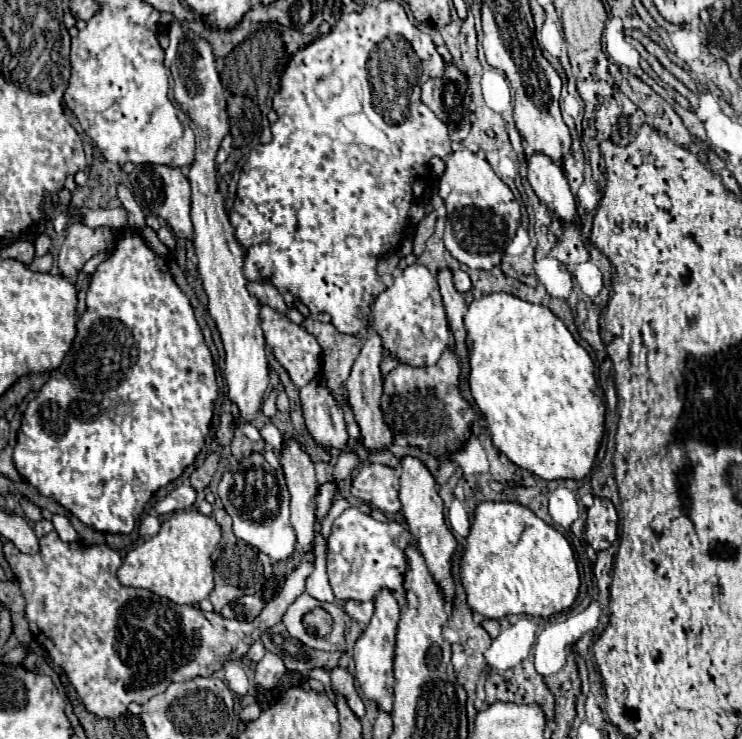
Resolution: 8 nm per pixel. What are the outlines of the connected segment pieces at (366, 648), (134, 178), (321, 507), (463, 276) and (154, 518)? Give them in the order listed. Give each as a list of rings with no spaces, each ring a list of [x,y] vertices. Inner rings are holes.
[[[384,589],[376,601],[376,611],[372,621],[368,623],[366,631],[358,637],[354,645],[354,661],[356,661],[356,681],[360,683],[360,689],[364,691],[366,699],[374,701],[382,711],[392,711],[392,687],[394,687],[394,647],[396,647],[396,627],[400,621],[400,607],[394,599],[394,595]]]
[[[144,163],[144,165],[136,165],[134,171],[128,175],[128,179],[132,185],[134,197],[142,207],[148,207],[152,215],[162,217],[178,237],[194,239],[194,229],[190,221],[190,181],[182,169]]]
[[[332,481],[330,483],[324,483],[322,489],[316,495],[316,533],[320,531],[320,523],[322,523],[324,515],[328,513],[334,497],[336,497],[336,485]]]
[[[458,269],[456,273],[454,273],[454,285],[456,285],[456,289],[460,291],[460,293],[466,293],[466,291],[470,291],[470,277],[468,277],[468,273],[466,271],[462,271],[462,269]]]
[[[148,515],[146,519],[142,519],[142,525],[140,525],[140,535],[156,535],[160,531],[160,517],[158,515]]]

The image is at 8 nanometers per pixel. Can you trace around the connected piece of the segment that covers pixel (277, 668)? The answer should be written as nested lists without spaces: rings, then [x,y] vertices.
[[[266,653],[262,657],[262,661],[256,665],[254,687],[264,689],[264,691],[272,691],[276,687],[276,683],[280,681],[280,677],[284,675],[284,671],[286,671],[286,667],[284,667],[282,659],[274,653]]]

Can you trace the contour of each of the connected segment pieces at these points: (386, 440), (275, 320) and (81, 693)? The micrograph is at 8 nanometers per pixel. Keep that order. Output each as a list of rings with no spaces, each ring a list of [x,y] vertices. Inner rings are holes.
[[[372,333],[372,337],[368,337],[368,343],[362,347],[360,355],[356,363],[352,365],[352,373],[346,381],[346,391],[348,391],[348,401],[352,407],[352,413],[360,425],[360,433],[362,433],[362,445],[368,451],[384,451],[392,445],[392,431],[388,429],[388,425],[382,419],[382,411],[380,411],[380,395],[382,395],[382,373],[380,373],[380,363],[384,357],[384,347],[380,343],[380,335]]]
[[[262,307],[260,309],[260,327],[264,331],[266,337],[266,345],[272,347],[272,353],[276,357],[276,361],[290,373],[290,379],[294,381],[294,385],[300,389],[306,383],[310,383],[320,369],[320,359],[322,359],[322,349],[318,345],[318,341],[304,331],[304,327],[290,323],[284,315],[280,315],[278,311],[270,309],[270,307]]]
[[[56,531],[40,539],[40,553],[26,555],[6,541],[4,555],[20,581],[20,589],[26,599],[26,619],[30,625],[36,625],[42,635],[42,645],[46,647],[50,659],[62,667],[70,683],[76,687],[78,697],[84,707],[106,719],[116,719],[126,713],[132,701],[146,703],[150,697],[162,693],[174,681],[188,681],[194,677],[210,677],[230,659],[242,659],[250,645],[260,639],[260,635],[282,621],[286,607],[304,591],[306,577],[314,569],[314,553],[306,553],[300,567],[296,567],[288,577],[274,601],[270,601],[254,621],[236,621],[224,619],[220,613],[204,613],[192,605],[178,605],[170,599],[158,597],[144,589],[120,585],[116,571],[122,565],[122,559],[116,551],[106,545],[84,545],[80,541],[64,543]],[[212,615],[212,623],[206,619]]]

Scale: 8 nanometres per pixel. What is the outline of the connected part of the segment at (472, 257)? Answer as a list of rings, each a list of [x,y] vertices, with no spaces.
[[[462,149],[446,159],[446,171],[440,177],[440,197],[448,209],[444,245],[450,255],[472,269],[488,271],[496,267],[520,225],[520,205],[510,187],[494,173],[484,157]]]

